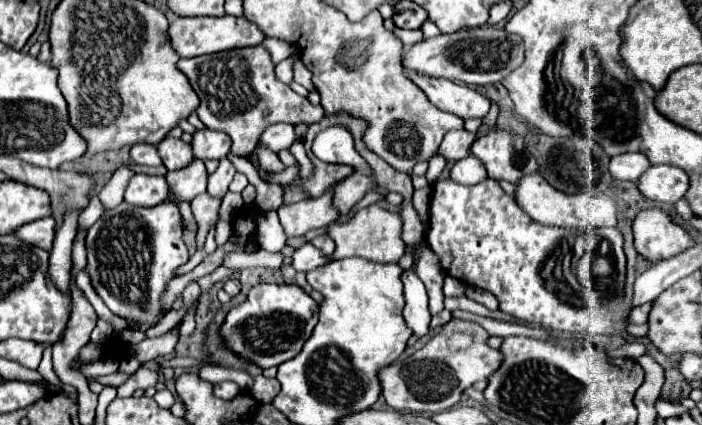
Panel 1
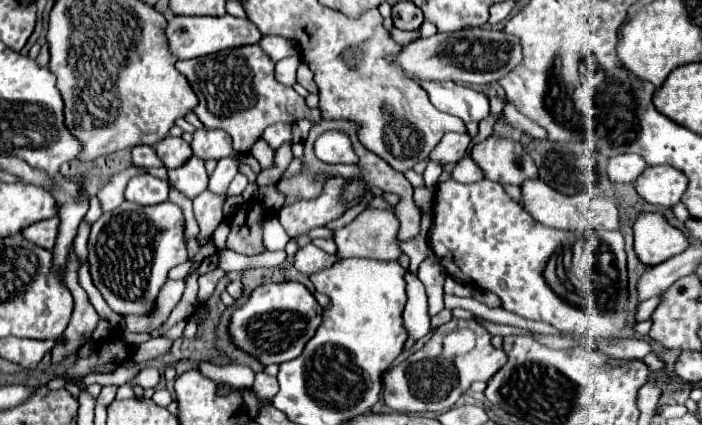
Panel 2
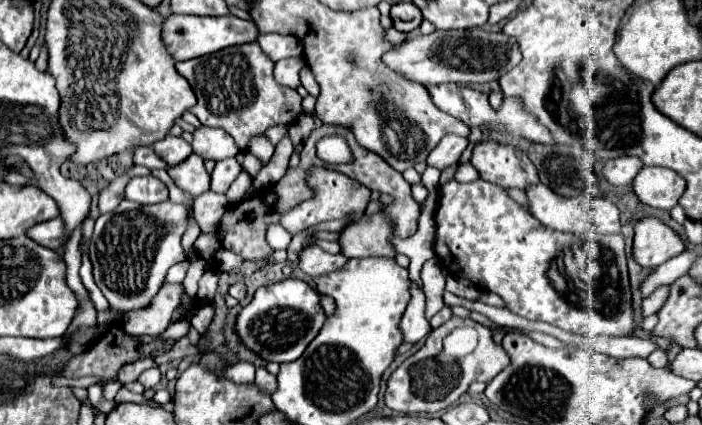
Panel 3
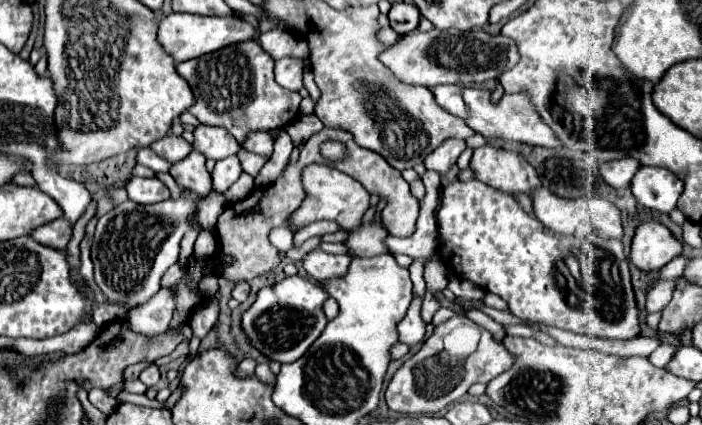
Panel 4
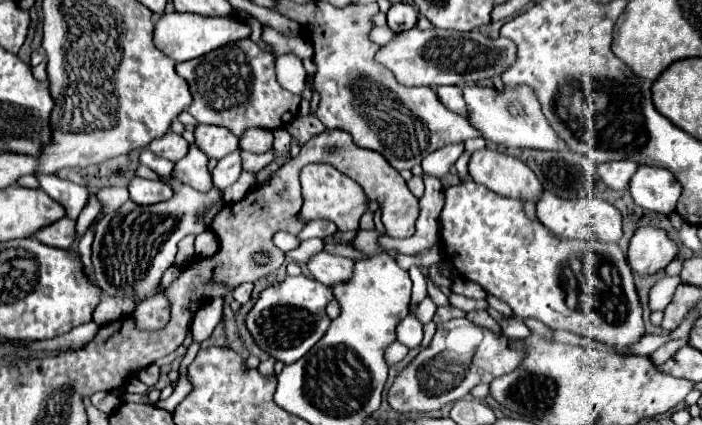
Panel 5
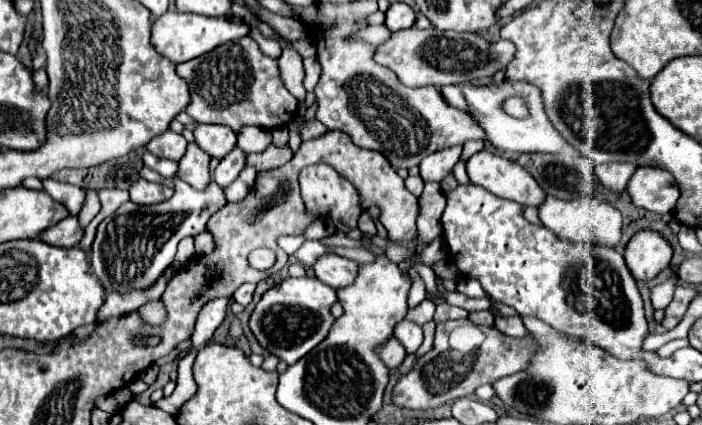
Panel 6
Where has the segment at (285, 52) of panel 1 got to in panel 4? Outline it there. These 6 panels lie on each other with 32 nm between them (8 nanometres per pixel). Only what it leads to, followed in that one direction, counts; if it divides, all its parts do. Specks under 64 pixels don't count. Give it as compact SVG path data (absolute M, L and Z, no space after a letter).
M278 30L265 32L261 34L258 42L266 45L266 47L262 47L263 50L266 50L274 60L280 60L284 56L298 56L302 60L308 58L306 42L290 32L278 32Z

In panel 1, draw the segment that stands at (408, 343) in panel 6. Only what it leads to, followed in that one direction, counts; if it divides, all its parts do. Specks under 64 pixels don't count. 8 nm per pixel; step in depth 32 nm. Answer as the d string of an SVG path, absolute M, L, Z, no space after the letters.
M404 270L402 282L404 282L404 298L406 298L406 306L404 306L406 324L416 336L424 336L428 334L428 324L430 324L426 288L414 270Z

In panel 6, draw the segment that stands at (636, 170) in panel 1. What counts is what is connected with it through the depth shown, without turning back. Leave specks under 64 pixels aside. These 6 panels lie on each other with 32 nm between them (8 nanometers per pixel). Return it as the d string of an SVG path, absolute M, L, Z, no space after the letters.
M612 162L612 164L596 166L596 176L604 184L604 188L614 190L614 192L622 192L622 190L626 190L626 184L628 184L630 176L634 174L634 170L636 170L636 164Z

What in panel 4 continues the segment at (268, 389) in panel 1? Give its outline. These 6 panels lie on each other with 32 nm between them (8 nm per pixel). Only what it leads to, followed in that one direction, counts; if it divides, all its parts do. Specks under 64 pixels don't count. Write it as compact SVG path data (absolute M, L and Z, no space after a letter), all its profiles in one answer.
M264 362L264 364L258 364L258 366L256 366L256 378L258 378L262 384L274 386L274 382L276 382L276 376L270 372L268 364L270 364L270 362Z

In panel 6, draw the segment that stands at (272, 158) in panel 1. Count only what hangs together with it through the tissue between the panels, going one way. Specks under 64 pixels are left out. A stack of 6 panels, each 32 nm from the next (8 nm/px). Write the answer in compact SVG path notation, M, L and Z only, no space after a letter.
M246 126L238 136L238 148L244 152L264 152L272 144L272 134L266 128Z

